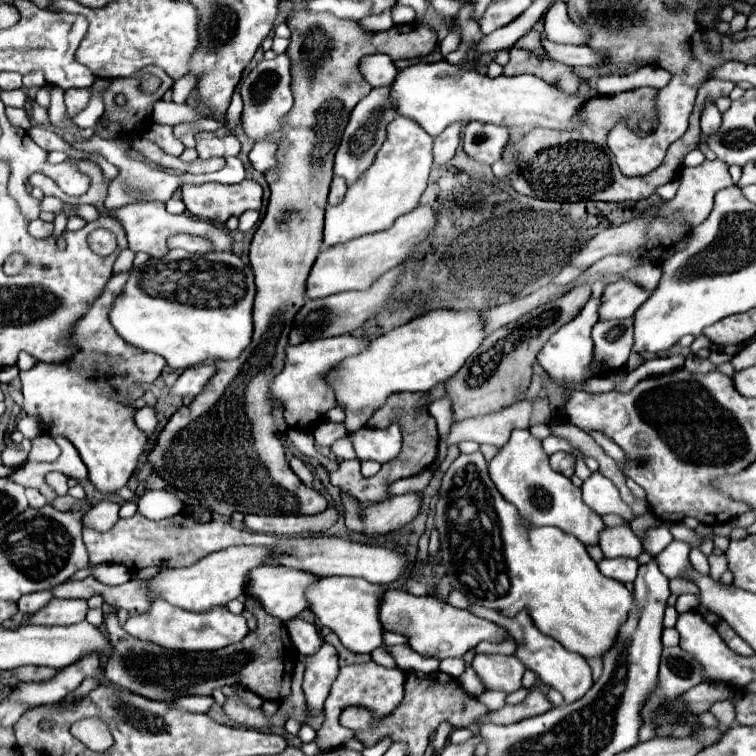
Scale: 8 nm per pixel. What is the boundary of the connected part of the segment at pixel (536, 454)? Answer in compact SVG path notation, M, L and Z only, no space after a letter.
M512 430L510 440L488 464L488 474L504 500L512 502L528 524L556 526L562 532L580 538L584 546L596 546L600 542L598 536L606 528L602 518L586 508L580 488L576 488L566 476L550 468L548 454L542 450L540 440L536 440L528 430Z

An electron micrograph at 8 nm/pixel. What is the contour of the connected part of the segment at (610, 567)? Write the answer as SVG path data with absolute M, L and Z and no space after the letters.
M604 558L600 564L598 564L600 572L608 578L614 578L618 582L634 582L636 578L636 572L638 572L638 562L634 558Z

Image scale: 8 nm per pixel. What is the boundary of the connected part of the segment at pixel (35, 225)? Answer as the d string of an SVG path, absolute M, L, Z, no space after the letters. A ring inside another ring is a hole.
M32 220L28 224L28 232L34 236L34 238L48 238L52 234L52 222L44 222L44 220Z

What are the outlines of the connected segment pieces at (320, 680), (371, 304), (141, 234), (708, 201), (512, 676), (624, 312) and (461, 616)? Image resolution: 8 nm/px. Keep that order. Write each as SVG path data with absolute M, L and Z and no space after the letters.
M322 644L322 648L312 656L300 656L306 662L304 684L302 690L306 694L308 716L324 714L324 700L332 688L332 682L338 676L338 654L330 644Z
M392 268L390 272L380 276L380 280L376 280L368 290L352 290L352 292L332 294L332 296L326 296L320 300L308 300L304 304L304 308L300 308L300 312L296 314L296 320L294 320L294 326L290 332L290 344L302 344L304 340L316 340L322 336L324 338L342 336L342 334L352 334L352 332L360 330L368 318L374 318L382 310L400 272L402 272L402 268Z
M142 202L142 204L128 204L122 208L116 208L112 212L124 226L126 236L128 236L128 244L130 250L138 252L146 252L150 256L164 256L168 252L168 238L174 234L192 234L192 236L204 236L206 240L212 240L214 252L232 252L232 236L228 234L228 230L224 230L222 226L216 226L208 220L198 220L186 214L174 216L170 212L166 212L166 204L164 202Z
M719 159L705 160L696 168L682 168L676 196L664 204L662 214L682 214L686 224L696 228L712 210L714 194L734 185L728 165Z
M476 654L472 660L472 668L478 672L486 690L502 690L502 692L516 692L522 684L524 666L520 660L504 654Z
M618 280L606 286L600 304L600 318L630 318L648 300L648 292L638 284Z
M388 588L380 600L378 618L384 630L396 632L408 638L408 646L420 656L436 656L438 660L450 656L464 656L482 640L502 640L504 630L484 618L474 616L468 610L458 610L448 602L442 602L434 596L414 596L400 588Z

